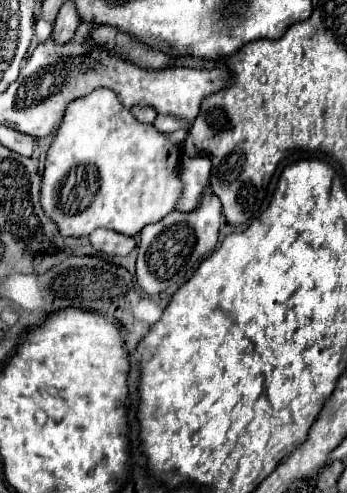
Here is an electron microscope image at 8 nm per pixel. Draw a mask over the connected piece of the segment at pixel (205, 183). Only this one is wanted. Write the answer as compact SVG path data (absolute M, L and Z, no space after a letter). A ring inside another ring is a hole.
M181 157L179 179L183 183L183 193L177 201L177 211L191 211L201 199L201 191L209 187L211 161L207 157Z

